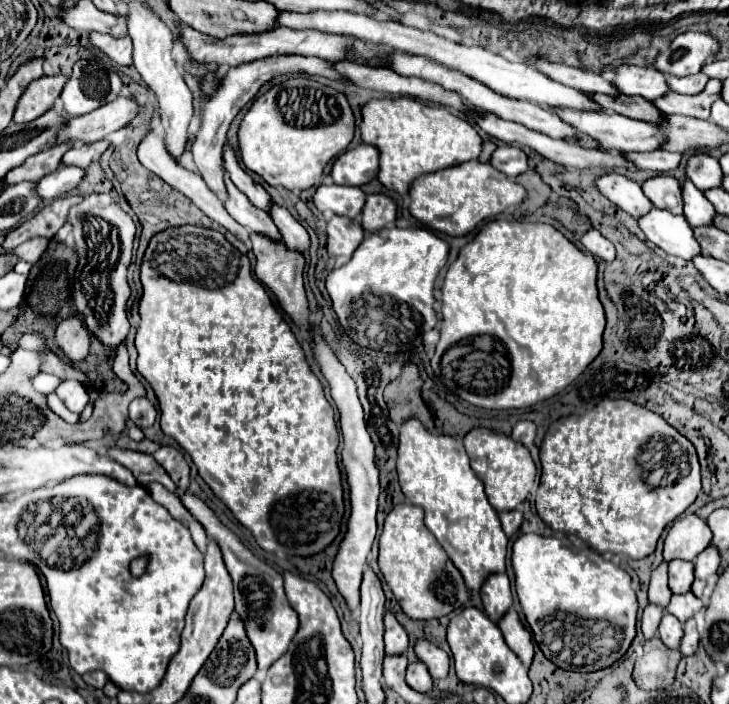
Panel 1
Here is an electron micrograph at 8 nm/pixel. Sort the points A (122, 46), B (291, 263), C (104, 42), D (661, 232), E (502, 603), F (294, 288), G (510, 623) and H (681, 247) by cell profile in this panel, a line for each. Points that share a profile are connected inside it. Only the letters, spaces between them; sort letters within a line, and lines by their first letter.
A C
B F
D H
E
G

